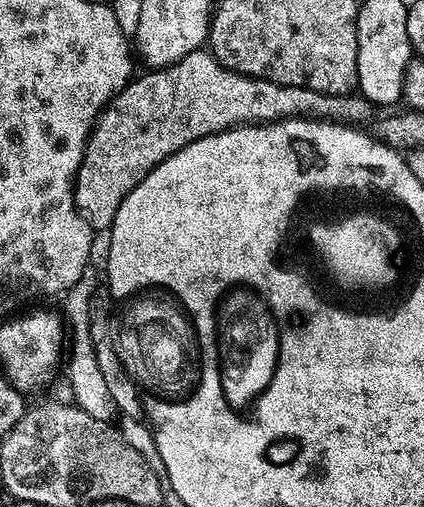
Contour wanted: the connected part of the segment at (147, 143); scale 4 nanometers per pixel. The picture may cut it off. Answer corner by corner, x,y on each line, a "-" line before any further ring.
208,50
191,52
169,68
145,73
129,80
100,113
77,172
76,204
96,230
111,229
114,214
118,214
126,194
170,154
190,146
190,142
198,142
198,138
227,128
275,124
277,120
311,118
360,126
364,119
369,119
370,103
364,96
322,94
303,84
275,84
243,76
219,64

